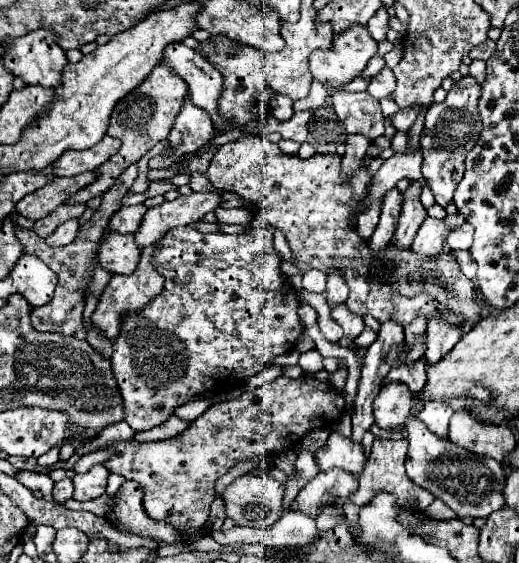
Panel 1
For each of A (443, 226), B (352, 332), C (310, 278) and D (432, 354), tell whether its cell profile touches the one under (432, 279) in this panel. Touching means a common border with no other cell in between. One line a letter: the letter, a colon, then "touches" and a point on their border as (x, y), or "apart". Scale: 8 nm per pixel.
A: touches (423, 254)
B: touches (351, 311)
C: touches (317, 270)
D: touches (447, 322)

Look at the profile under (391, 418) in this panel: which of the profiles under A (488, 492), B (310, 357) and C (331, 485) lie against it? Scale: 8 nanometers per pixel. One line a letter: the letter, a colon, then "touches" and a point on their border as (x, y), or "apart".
A: touches (407, 419)
B: apart
C: apart

